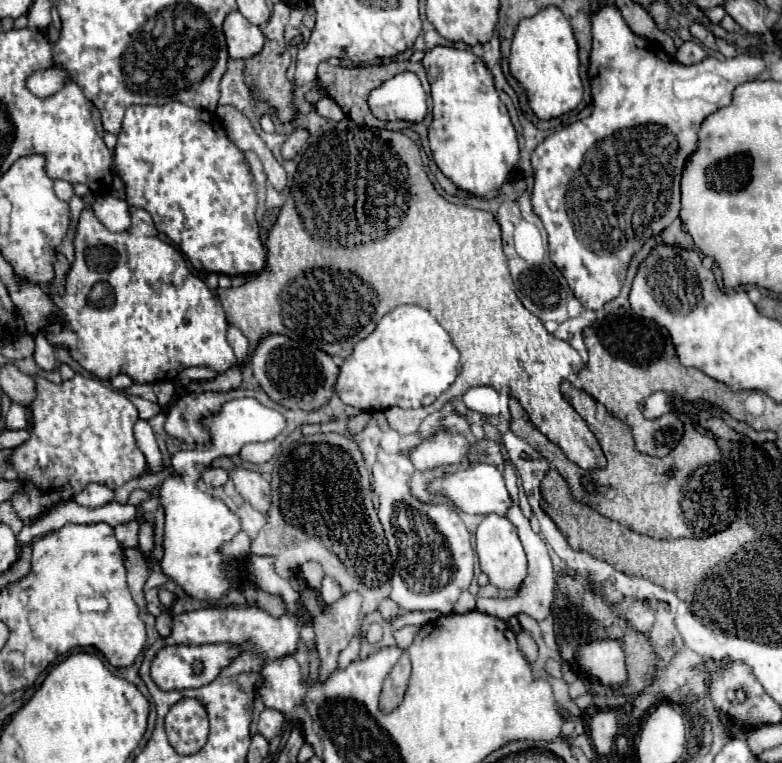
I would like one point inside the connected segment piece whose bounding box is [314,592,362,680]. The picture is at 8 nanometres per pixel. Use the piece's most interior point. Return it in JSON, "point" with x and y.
{"point":[336,624]}

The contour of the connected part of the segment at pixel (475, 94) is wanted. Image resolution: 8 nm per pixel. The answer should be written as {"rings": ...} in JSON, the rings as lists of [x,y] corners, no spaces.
{"rings":[[[436,46],[426,52],[422,64],[424,68],[432,64],[438,64],[442,68],[440,78],[432,80],[433,119],[432,124],[428,126],[428,142],[430,142],[434,162],[460,190],[466,190],[472,196],[478,196],[484,200],[496,198],[508,174],[520,160],[520,148],[518,148],[518,134],[510,122],[506,106],[498,98],[492,76],[488,74],[482,58],[478,58],[470,48],[456,50],[450,46]]]}

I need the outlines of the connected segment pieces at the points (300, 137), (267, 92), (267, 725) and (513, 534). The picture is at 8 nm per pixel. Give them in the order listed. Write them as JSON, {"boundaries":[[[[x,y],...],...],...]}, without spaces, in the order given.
{"boundaries":[[[[296,128],[288,136],[288,140],[284,142],[284,146],[282,146],[282,158],[284,160],[292,160],[298,154],[298,150],[304,146],[304,142],[308,140],[308,136],[310,136],[310,132],[306,128]]],[[[278,2],[274,4],[274,12],[272,12],[272,18],[270,22],[266,24],[264,28],[264,48],[260,54],[252,56],[248,62],[246,62],[246,78],[248,78],[248,86],[252,90],[254,96],[260,96],[264,98],[266,102],[270,102],[270,106],[276,108],[278,112],[278,118],[282,122],[288,122],[294,118],[296,110],[294,110],[294,86],[292,82],[286,78],[286,70],[290,66],[290,52],[286,50],[286,42],[284,42],[284,26],[288,22],[288,16],[290,16],[290,8],[284,4],[284,2]]],[[[266,708],[262,714],[260,714],[260,720],[258,720],[258,732],[270,742],[272,738],[276,738],[284,728],[284,716],[278,712],[278,710],[270,710]]],[[[486,516],[476,530],[476,550],[480,556],[480,568],[488,576],[490,584],[500,590],[518,590],[522,586],[526,576],[526,554],[512,522],[502,516]]]]}

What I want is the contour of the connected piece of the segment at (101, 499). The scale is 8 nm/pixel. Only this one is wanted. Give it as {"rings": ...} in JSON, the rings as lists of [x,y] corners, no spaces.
{"rings":[[[88,484],[74,500],[80,506],[86,506],[86,508],[98,508],[98,506],[104,506],[104,504],[112,502],[112,498],[114,498],[114,490],[110,490],[108,486]]]}

